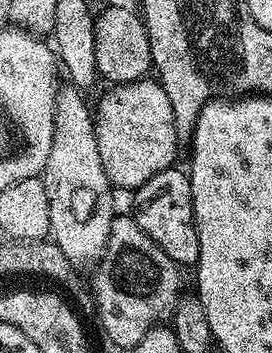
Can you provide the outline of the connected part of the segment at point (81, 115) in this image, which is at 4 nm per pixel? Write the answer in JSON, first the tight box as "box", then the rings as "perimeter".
{"box":[40,87,115,267],"perimeter":[[[73,87],[59,88],[56,95],[56,115],[52,123],[52,151],[48,151],[48,163],[44,163],[40,174],[44,183],[44,192],[48,194],[48,219],[50,220],[50,237],[55,245],[68,255],[75,267],[93,266],[106,251],[110,241],[110,230],[114,227],[115,190],[100,163],[100,147],[96,147],[96,127],[94,113],[86,106],[81,92]]]}

